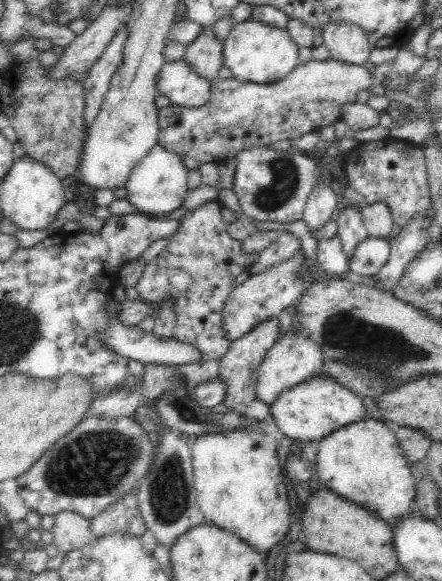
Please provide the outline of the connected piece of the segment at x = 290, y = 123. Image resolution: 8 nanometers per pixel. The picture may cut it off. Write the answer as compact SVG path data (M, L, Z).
M312 58L308 62L300 62L286 78L268 84L242 82L234 77L215 80L211 84L211 97L206 104L196 108L170 104L159 109L158 144L179 154L188 170L196 170L204 163L230 158L250 146L271 146L281 140L298 139L306 132L336 123L341 120L338 110L342 104L356 101L356 94L360 90L370 89L373 81L376 80L372 78L370 66L350 64L332 58L324 61Z

